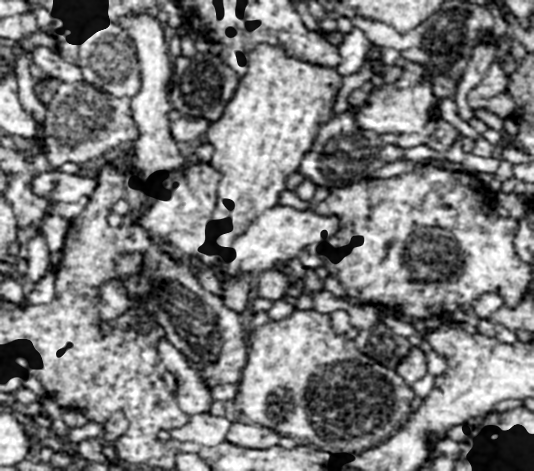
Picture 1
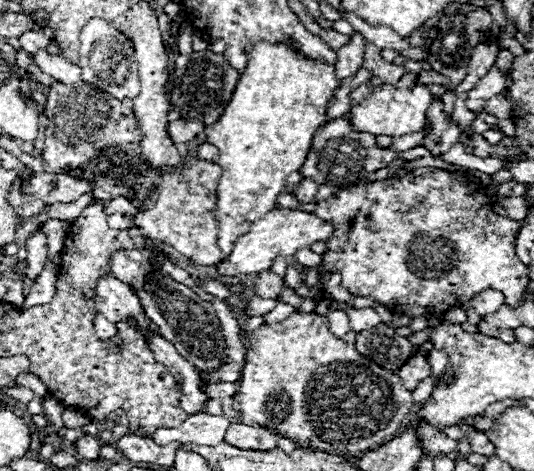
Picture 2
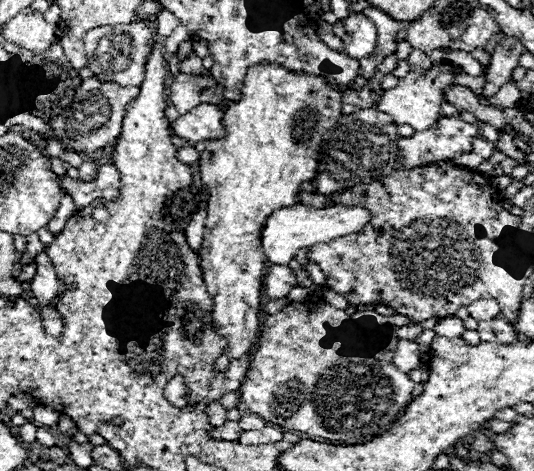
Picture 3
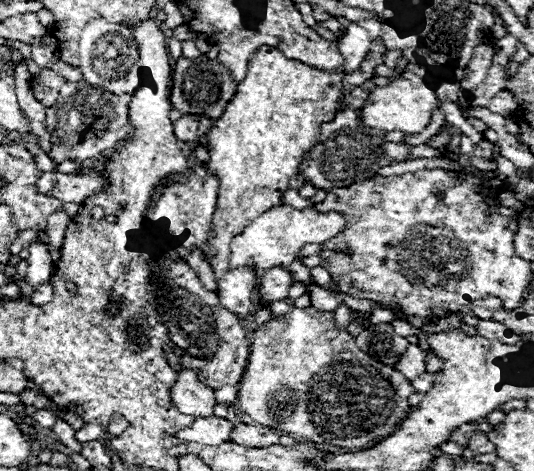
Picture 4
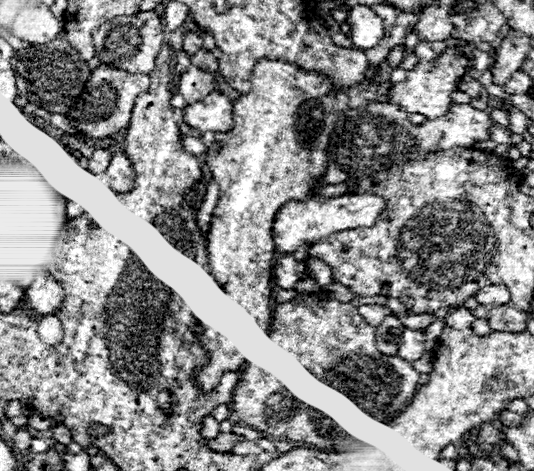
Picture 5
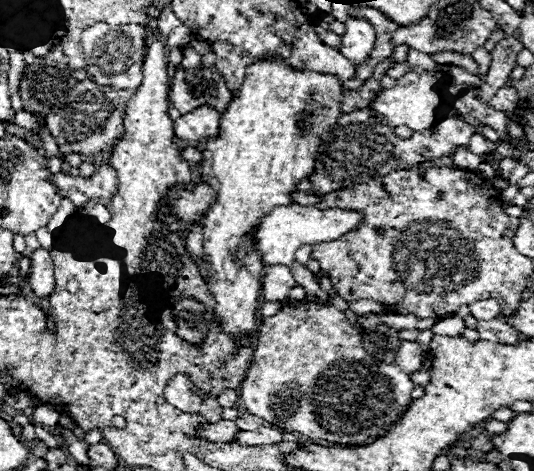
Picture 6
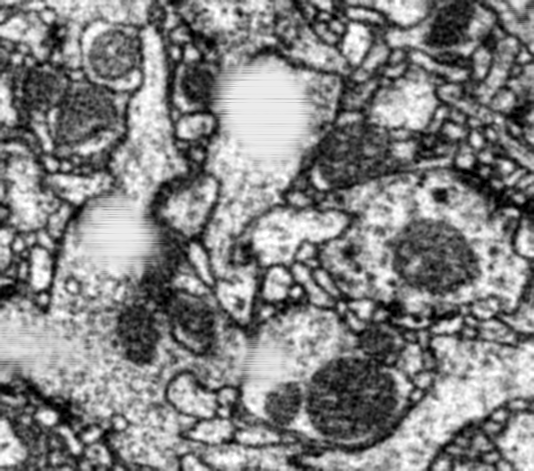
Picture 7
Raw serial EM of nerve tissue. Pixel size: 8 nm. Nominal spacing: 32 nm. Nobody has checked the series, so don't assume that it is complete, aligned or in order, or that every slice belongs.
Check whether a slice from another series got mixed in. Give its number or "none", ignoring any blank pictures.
none

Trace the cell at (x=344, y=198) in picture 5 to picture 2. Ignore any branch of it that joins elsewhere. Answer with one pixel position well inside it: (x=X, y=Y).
(x=283, y=232)

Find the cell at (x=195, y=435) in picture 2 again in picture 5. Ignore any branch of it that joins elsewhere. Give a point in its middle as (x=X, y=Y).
(x=224, y=442)

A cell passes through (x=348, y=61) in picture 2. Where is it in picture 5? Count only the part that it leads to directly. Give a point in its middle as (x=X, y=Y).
(x=367, y=31)

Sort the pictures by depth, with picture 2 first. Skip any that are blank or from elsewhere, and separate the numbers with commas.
2, 1, 4, 7, 6, 3, 5

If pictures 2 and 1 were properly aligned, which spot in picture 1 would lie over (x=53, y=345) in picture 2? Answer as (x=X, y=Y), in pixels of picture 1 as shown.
(x=53, y=345)

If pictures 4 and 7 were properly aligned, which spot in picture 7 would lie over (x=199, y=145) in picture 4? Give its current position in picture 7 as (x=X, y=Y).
(x=199, y=145)

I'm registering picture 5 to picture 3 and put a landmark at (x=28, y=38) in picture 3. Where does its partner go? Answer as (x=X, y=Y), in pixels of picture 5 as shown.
(x=34, y=32)

